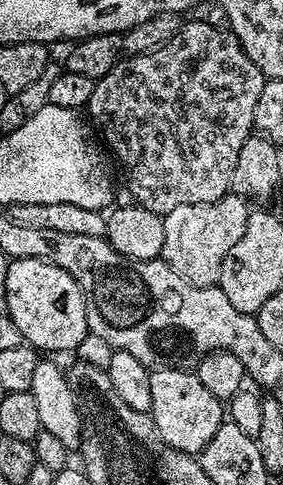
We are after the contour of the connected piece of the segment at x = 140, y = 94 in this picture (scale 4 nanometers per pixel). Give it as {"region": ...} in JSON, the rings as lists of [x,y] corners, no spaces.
{"region":[[[189,19],[182,24],[175,39],[171,39],[171,43],[159,47],[159,51],[151,51],[147,55],[139,55],[138,57],[126,56],[118,61],[114,69],[107,71],[107,75],[100,77],[96,81],[95,91],[91,91],[87,117],[94,126],[101,125],[102,134],[100,133],[100,136],[103,138],[104,144],[108,146],[116,160],[118,157],[125,164],[125,173],[129,176],[129,189],[133,192],[132,200],[147,211],[164,215],[175,211],[175,207],[194,205],[195,203],[215,203],[230,192],[231,175],[235,175],[235,163],[239,163],[239,151],[255,129],[253,123],[255,106],[259,104],[259,95],[263,92],[266,80],[267,78],[259,71],[259,67],[255,67],[255,63],[251,63],[251,59],[245,54],[233,32],[229,29],[207,27],[207,23],[199,23]]]}

